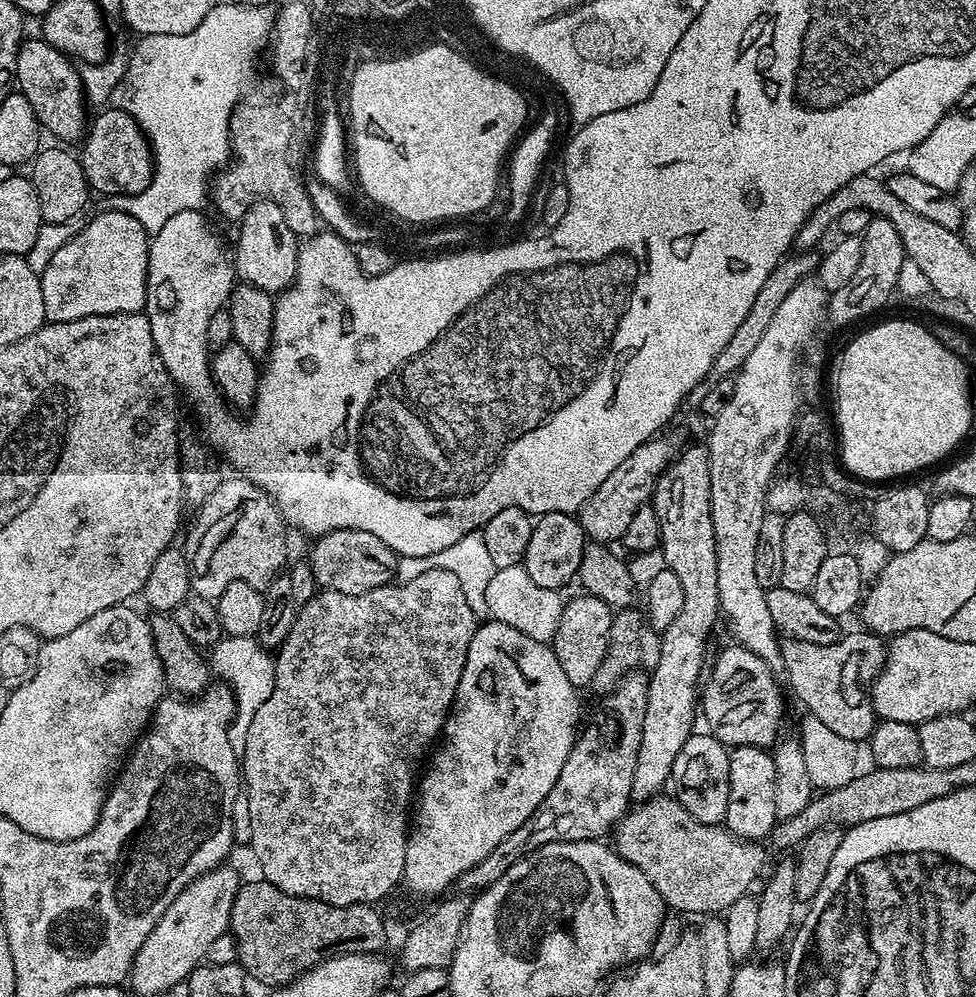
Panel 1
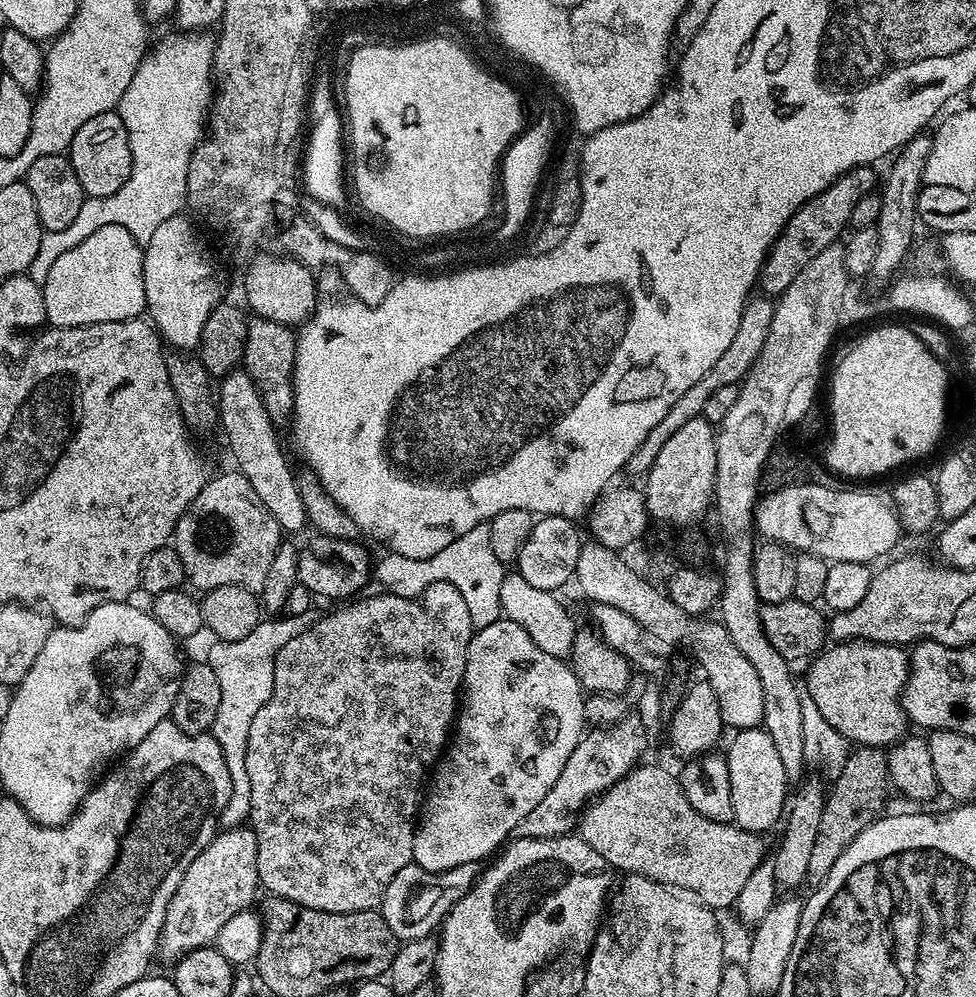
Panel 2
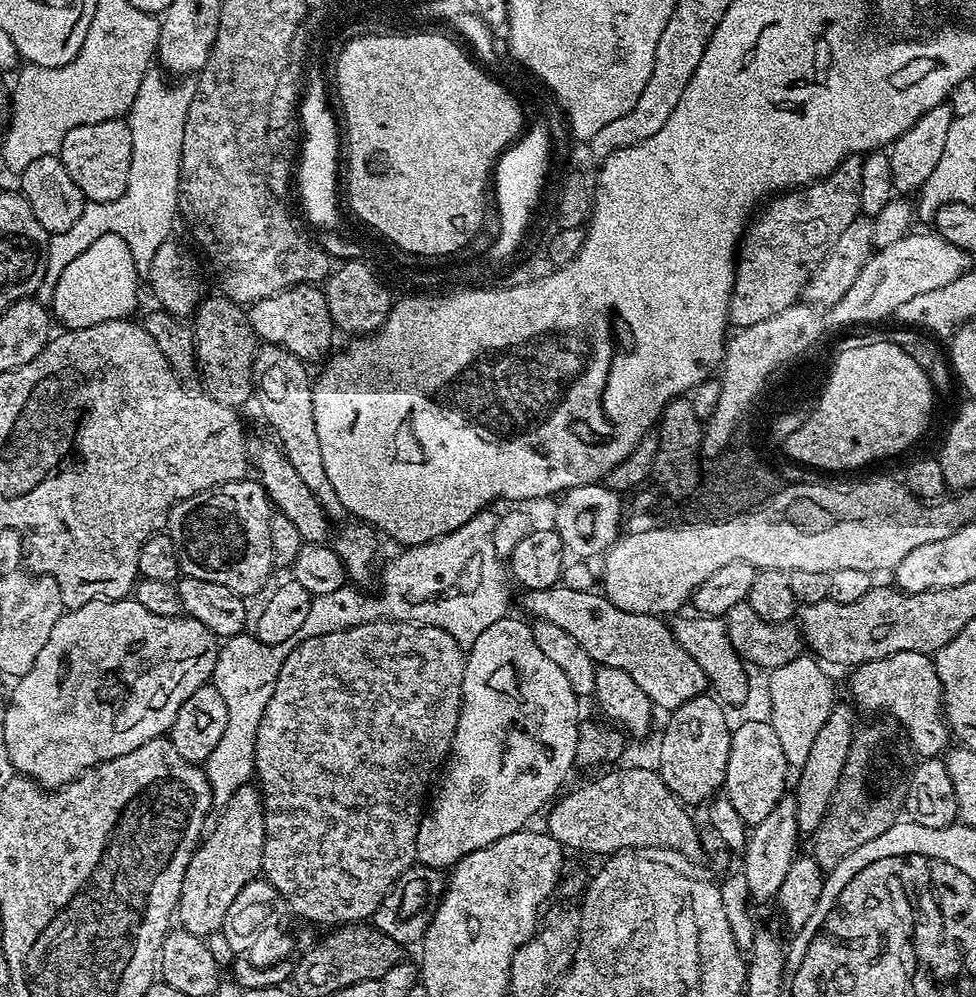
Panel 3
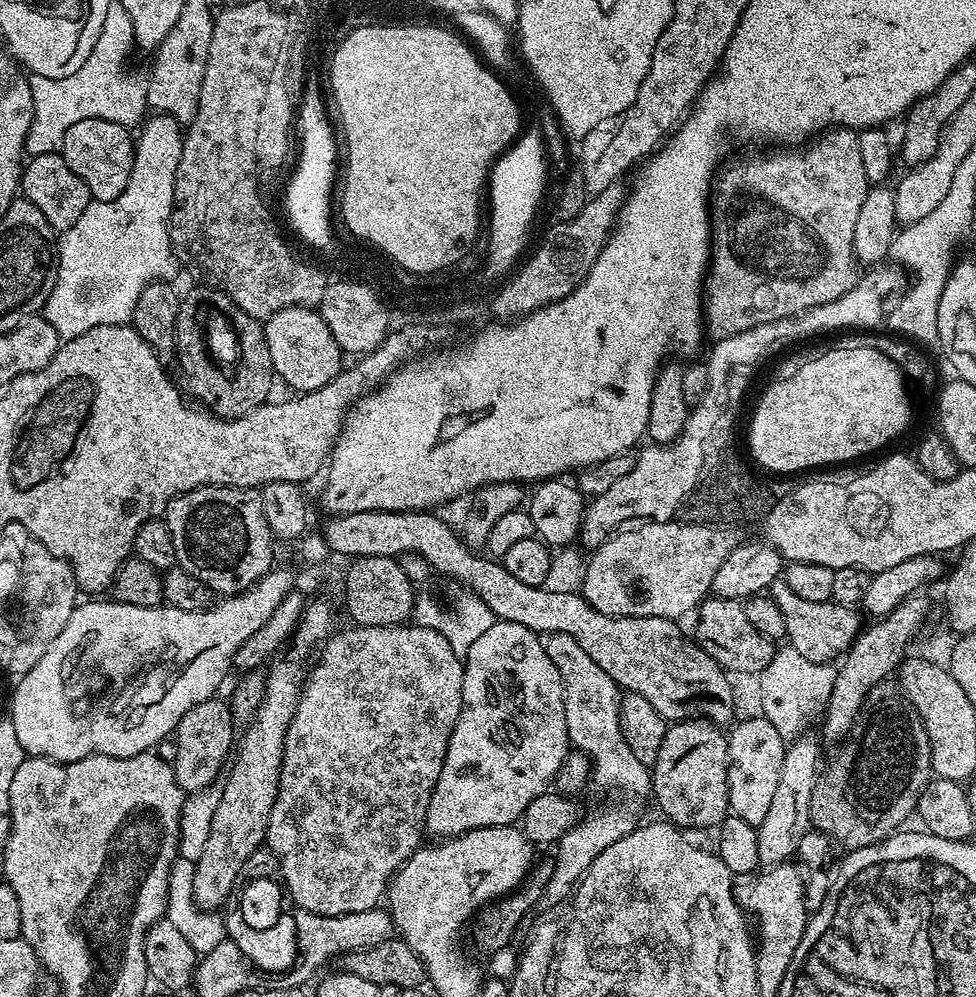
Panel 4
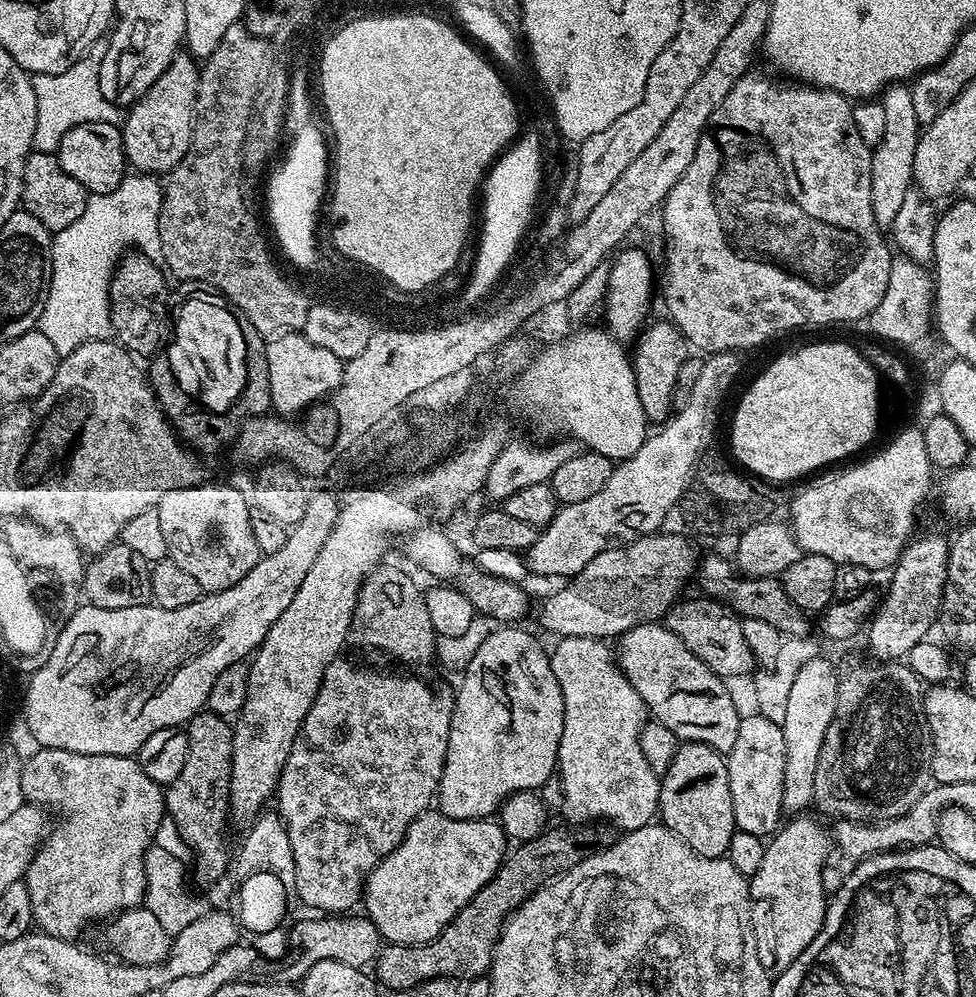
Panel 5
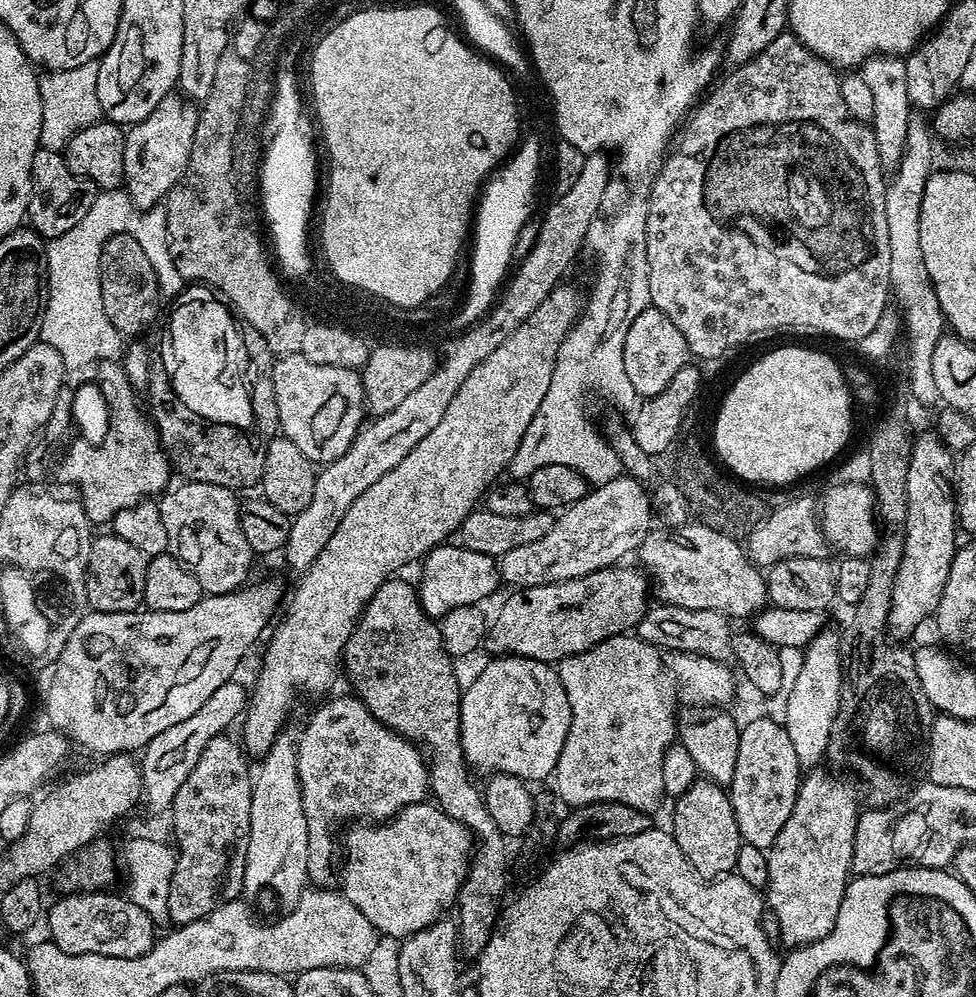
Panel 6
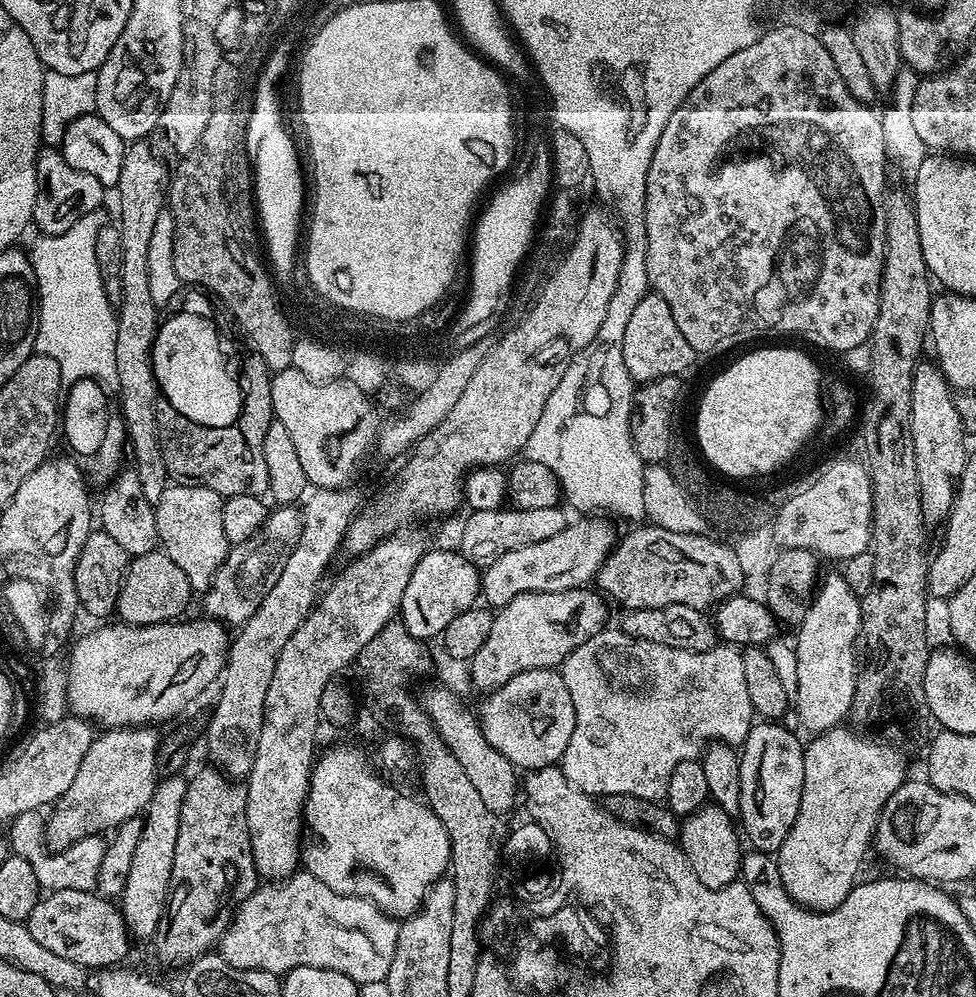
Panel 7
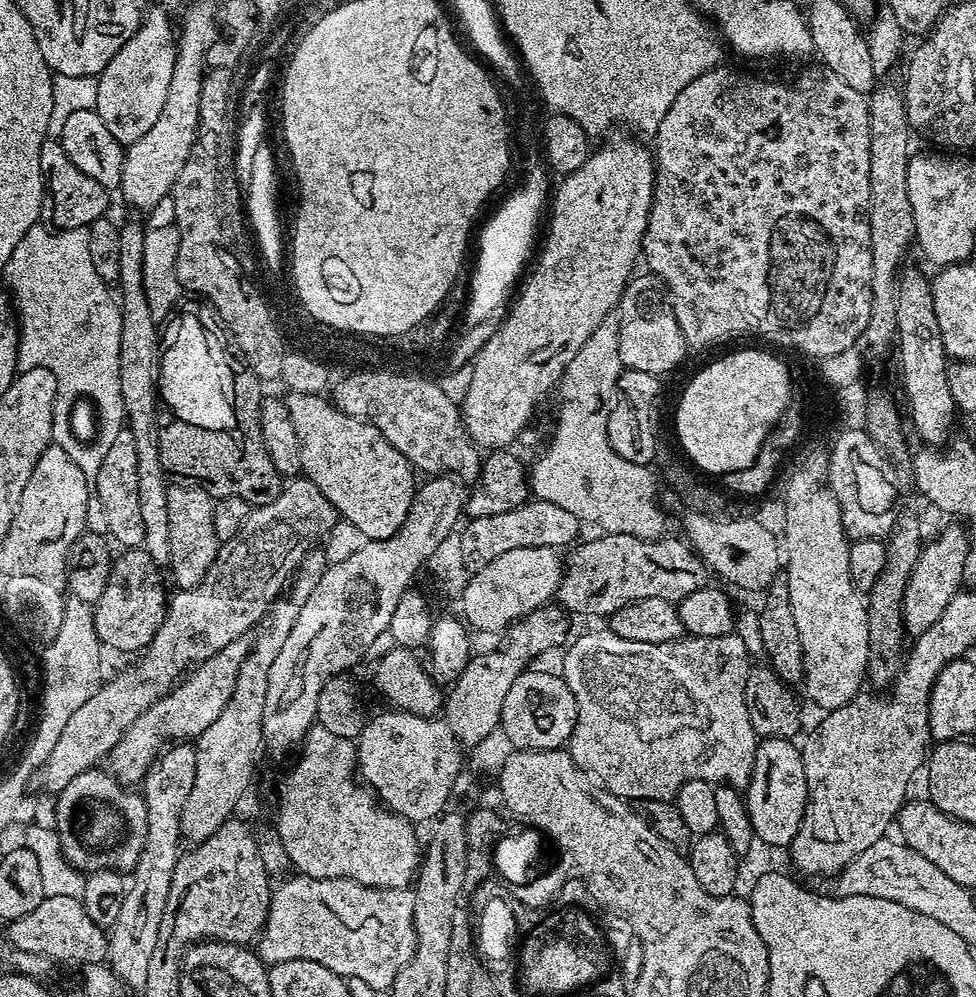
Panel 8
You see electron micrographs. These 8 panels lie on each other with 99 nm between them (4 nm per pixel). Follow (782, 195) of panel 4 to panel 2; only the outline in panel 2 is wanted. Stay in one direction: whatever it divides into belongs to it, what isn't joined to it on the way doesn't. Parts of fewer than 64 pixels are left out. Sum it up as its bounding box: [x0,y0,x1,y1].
[758,166,878,298]

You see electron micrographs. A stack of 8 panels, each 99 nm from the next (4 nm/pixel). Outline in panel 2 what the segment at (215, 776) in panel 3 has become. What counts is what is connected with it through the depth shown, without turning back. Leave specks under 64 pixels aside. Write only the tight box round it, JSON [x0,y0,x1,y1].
[206,522,506,828]

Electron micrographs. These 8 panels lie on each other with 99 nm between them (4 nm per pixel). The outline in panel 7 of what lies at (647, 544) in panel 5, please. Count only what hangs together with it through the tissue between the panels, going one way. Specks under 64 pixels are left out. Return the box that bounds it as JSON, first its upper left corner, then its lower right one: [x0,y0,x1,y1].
[470,586,608,694]

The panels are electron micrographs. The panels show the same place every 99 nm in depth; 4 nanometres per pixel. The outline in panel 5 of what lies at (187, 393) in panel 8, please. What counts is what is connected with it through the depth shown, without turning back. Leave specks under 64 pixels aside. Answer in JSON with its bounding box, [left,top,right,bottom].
[166,296,247,413]

